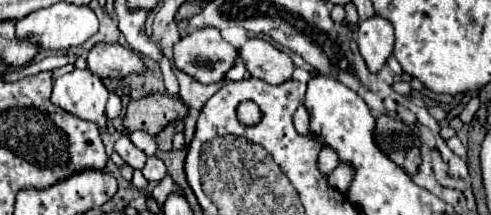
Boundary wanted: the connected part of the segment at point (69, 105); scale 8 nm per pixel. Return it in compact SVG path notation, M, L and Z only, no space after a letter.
M73 69L53 83L51 103L79 119L95 121L101 129L105 129L107 97L109 91L99 77L95 77L89 69Z

